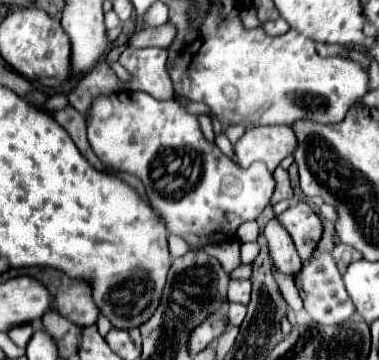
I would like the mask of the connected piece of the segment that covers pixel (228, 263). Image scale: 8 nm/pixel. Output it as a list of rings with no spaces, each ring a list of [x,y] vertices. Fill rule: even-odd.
[[[238,239],[220,243],[220,245],[208,245],[208,247],[204,247],[204,251],[208,255],[216,257],[222,263],[226,273],[232,273],[240,265],[240,241]]]

